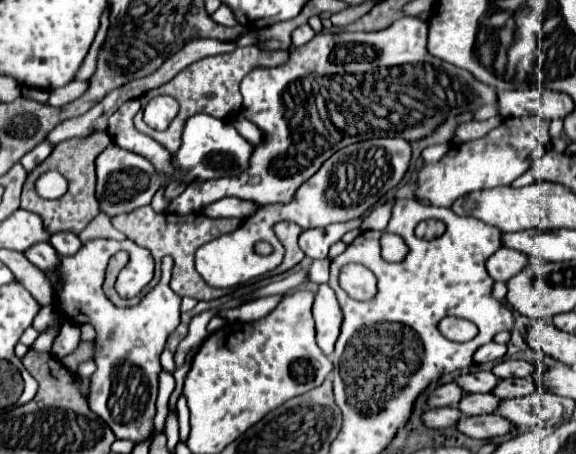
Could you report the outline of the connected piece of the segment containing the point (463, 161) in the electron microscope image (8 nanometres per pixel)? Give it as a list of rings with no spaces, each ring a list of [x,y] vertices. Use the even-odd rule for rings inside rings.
[[[511,117],[507,121],[503,119],[503,123],[489,131],[485,137],[467,143],[451,143],[449,151],[441,161],[423,163],[417,173],[415,197],[419,201],[429,201],[437,207],[451,207],[457,197],[471,191],[511,185],[519,175],[527,171],[527,167],[531,167],[535,159],[539,159],[549,149],[551,137],[547,121],[539,117]]]

